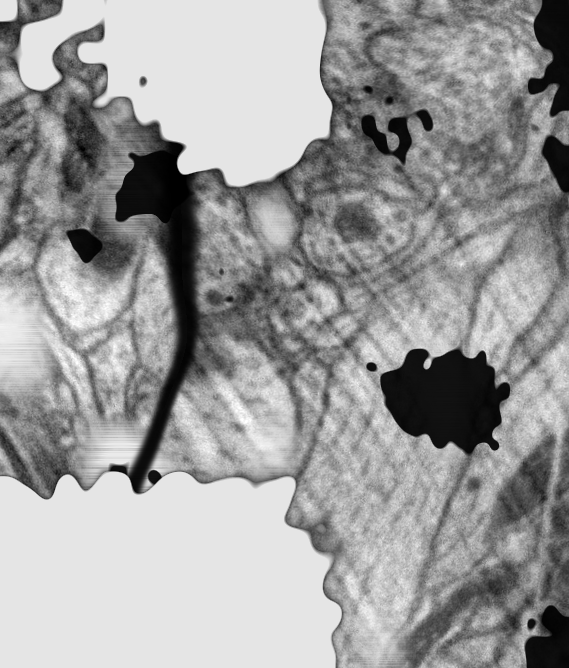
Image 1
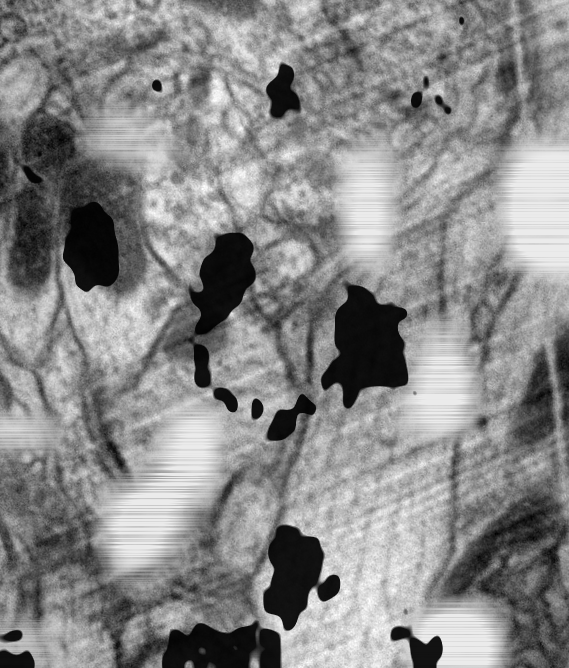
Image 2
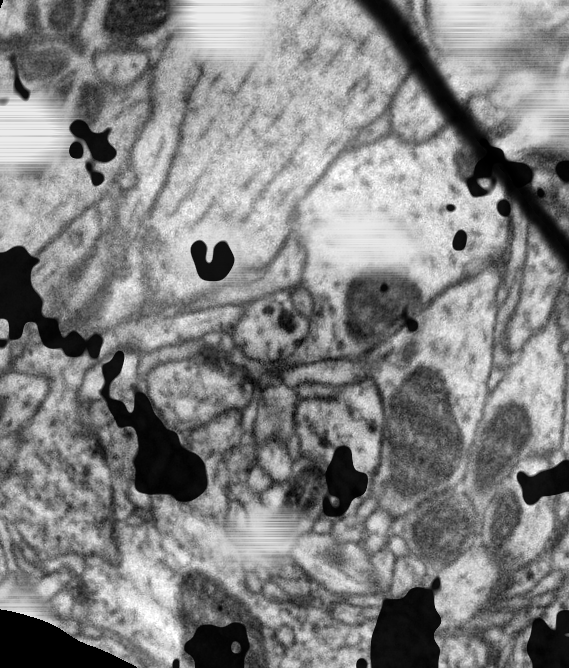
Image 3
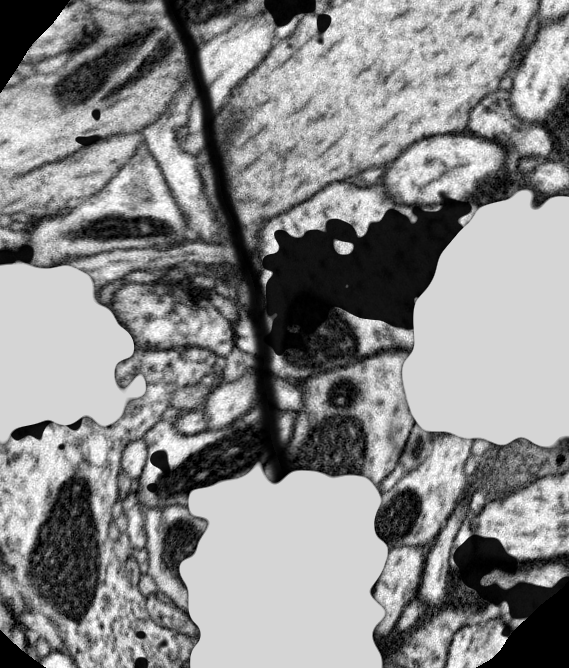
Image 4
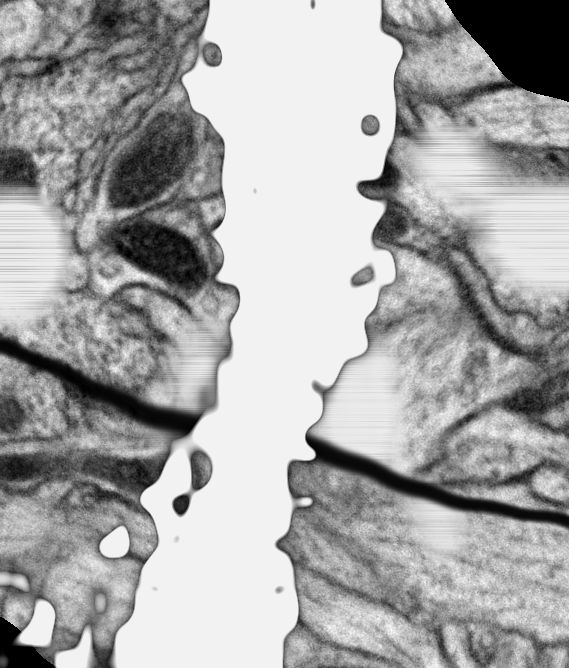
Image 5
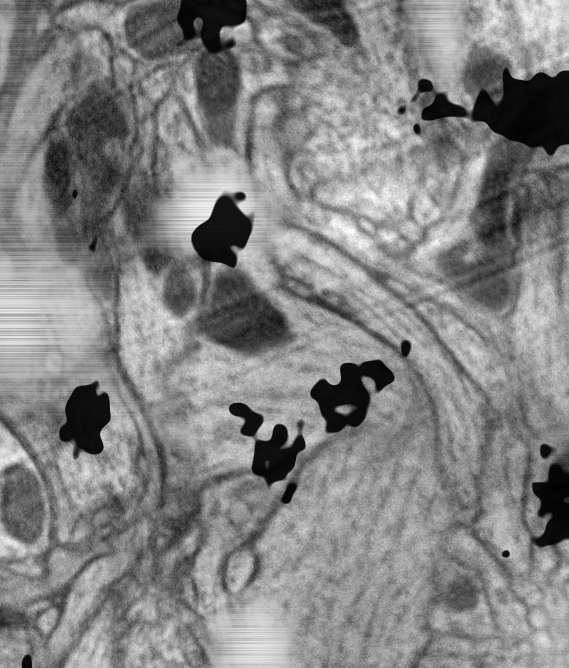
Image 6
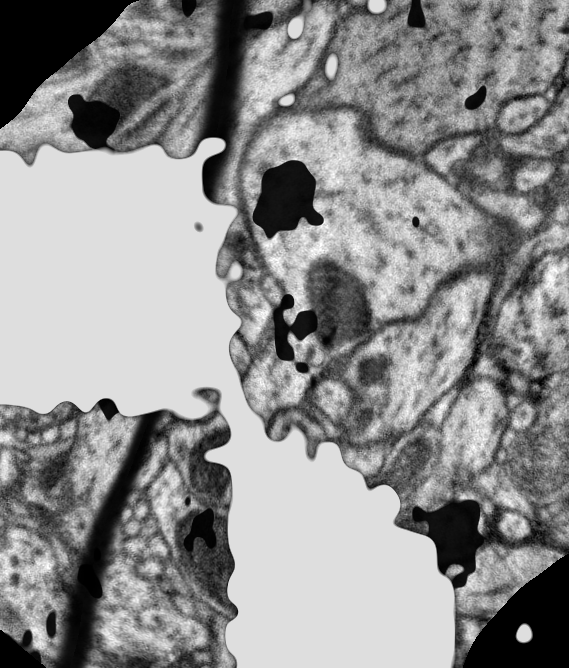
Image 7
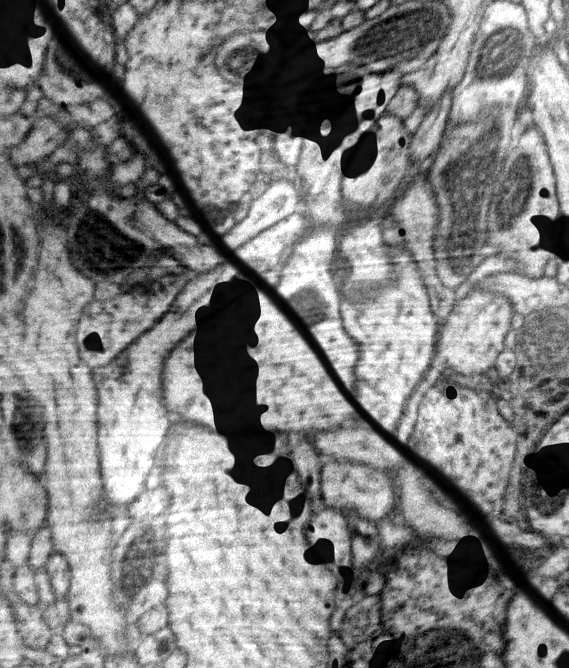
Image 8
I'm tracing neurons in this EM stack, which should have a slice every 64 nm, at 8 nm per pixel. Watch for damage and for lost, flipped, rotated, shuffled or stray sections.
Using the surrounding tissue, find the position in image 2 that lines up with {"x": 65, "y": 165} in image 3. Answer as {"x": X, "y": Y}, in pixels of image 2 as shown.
{"x": 538, "y": 342}

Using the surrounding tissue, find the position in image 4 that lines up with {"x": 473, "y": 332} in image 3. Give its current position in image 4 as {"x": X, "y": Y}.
{"x": 399, "y": 413}

